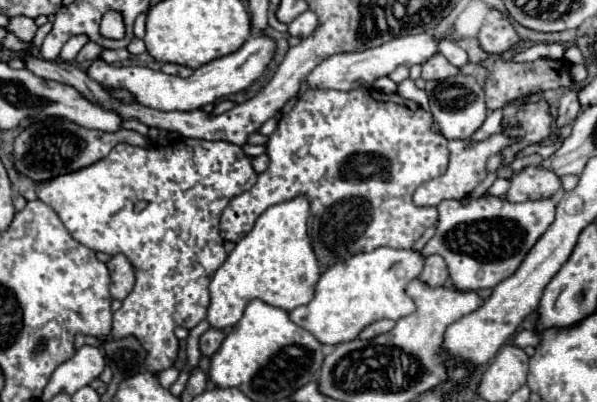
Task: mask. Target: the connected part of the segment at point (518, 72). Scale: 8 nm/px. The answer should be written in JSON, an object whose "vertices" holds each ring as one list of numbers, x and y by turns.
{"vertices":[[537,59,531,63,513,63,513,61,495,61,493,63,493,77,489,73,485,81,485,103,489,109,499,109,511,99,535,93,535,91,547,91,547,89,559,89,559,87,573,87,571,79,571,65,567,61,555,61,555,59]]}

